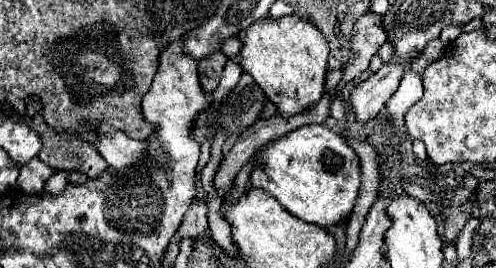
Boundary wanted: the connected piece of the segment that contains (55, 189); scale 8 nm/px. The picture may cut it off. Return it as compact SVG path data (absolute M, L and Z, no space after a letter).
M57 171L55 175L51 175L47 181L45 181L45 193L51 193L51 195L59 195L63 193L67 185L67 173L65 171Z

